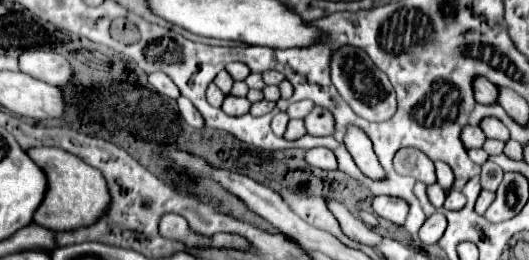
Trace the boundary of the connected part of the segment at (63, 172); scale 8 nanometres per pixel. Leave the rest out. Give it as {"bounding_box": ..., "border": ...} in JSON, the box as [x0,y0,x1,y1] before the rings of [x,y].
{"bounding_box":[25,146,109,230],"border":[[[41,146],[41,148],[29,148],[25,152],[47,176],[47,192],[33,216],[35,224],[49,230],[73,230],[77,226],[93,224],[105,212],[109,204],[109,192],[105,178],[101,176],[99,170],[87,166],[77,156],[59,148]]]}

